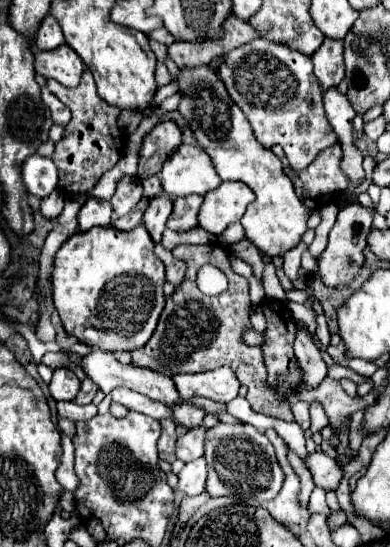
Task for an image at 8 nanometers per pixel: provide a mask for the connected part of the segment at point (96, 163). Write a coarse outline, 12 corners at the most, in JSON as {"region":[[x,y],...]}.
{"region":[[91,70],[75,88],[47,80],[73,114],[51,156],[65,194],[87,194],[117,164],[121,110]]}

